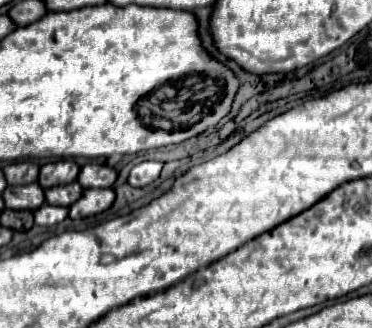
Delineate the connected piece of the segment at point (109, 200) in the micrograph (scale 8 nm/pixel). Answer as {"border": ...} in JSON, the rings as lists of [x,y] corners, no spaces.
{"border":[[[84,189],[84,195],[70,207],[70,219],[84,219],[106,211],[114,203],[112,189]]]}

